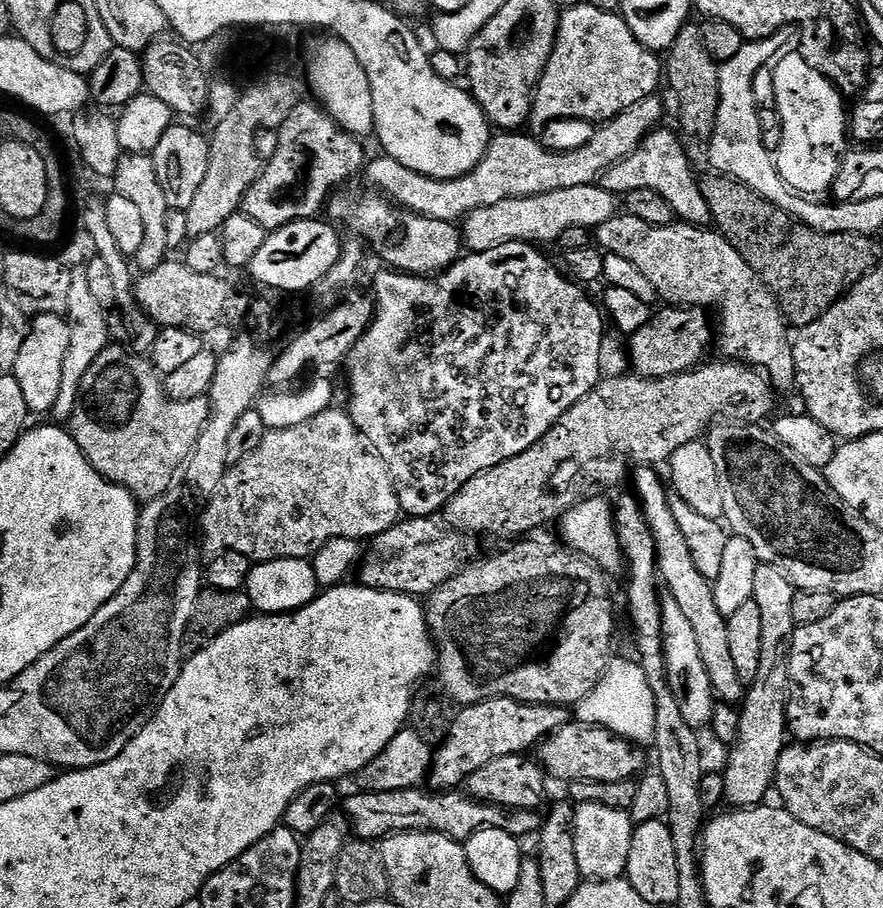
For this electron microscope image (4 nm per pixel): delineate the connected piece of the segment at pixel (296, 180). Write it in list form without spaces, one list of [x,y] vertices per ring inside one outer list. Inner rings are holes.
[[[302,102],[290,110],[290,118],[282,122],[282,126],[275,133],[276,145],[272,148],[272,157],[267,157],[266,163],[260,169],[260,177],[246,190],[246,198],[242,210],[258,226],[264,228],[265,233],[278,231],[280,227],[299,220],[315,220],[325,211],[330,197],[337,190],[343,189],[351,176],[361,175],[366,164],[366,155],[359,139],[351,132],[345,132],[338,126],[338,122],[319,103]]]

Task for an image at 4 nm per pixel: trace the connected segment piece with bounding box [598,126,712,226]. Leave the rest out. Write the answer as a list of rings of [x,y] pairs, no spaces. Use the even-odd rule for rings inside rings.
[[[660,126],[649,132],[647,138],[629,156],[607,168],[598,183],[600,187],[613,194],[627,194],[634,190],[654,190],[654,194],[662,194],[662,198],[670,202],[677,221],[697,226],[711,225],[710,206],[700,189],[698,175],[696,176],[695,170],[692,169],[692,160],[684,149],[685,141],[664,127]]]

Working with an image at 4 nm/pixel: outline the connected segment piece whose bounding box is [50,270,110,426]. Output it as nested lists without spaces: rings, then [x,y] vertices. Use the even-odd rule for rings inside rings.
[[[82,270],[73,271],[70,282],[70,298],[66,309],[66,319],[70,326],[70,346],[66,349],[66,359],[62,361],[62,383],[58,390],[58,402],[54,402],[50,416],[60,426],[67,425],[68,419],[74,414],[76,403],[81,392],[84,391],[86,370],[94,366],[98,354],[102,354],[110,347],[108,340],[108,320],[106,310],[94,302],[90,295],[90,286],[86,283],[86,274]]]

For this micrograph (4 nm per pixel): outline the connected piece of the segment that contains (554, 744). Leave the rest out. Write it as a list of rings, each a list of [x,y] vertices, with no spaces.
[[[569,722],[563,724],[554,735],[549,736],[543,744],[539,745],[538,763],[549,777],[563,782],[622,782],[623,780],[635,781],[650,764],[643,747],[632,740],[623,740],[605,728],[593,724]]]

